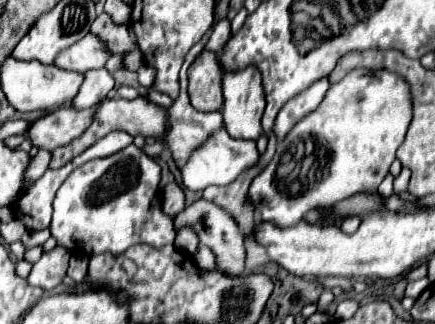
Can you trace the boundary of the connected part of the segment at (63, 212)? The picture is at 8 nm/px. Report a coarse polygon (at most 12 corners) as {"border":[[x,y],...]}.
{"border":[[135,145],[77,167],[49,227],[81,255],[173,243]]}

